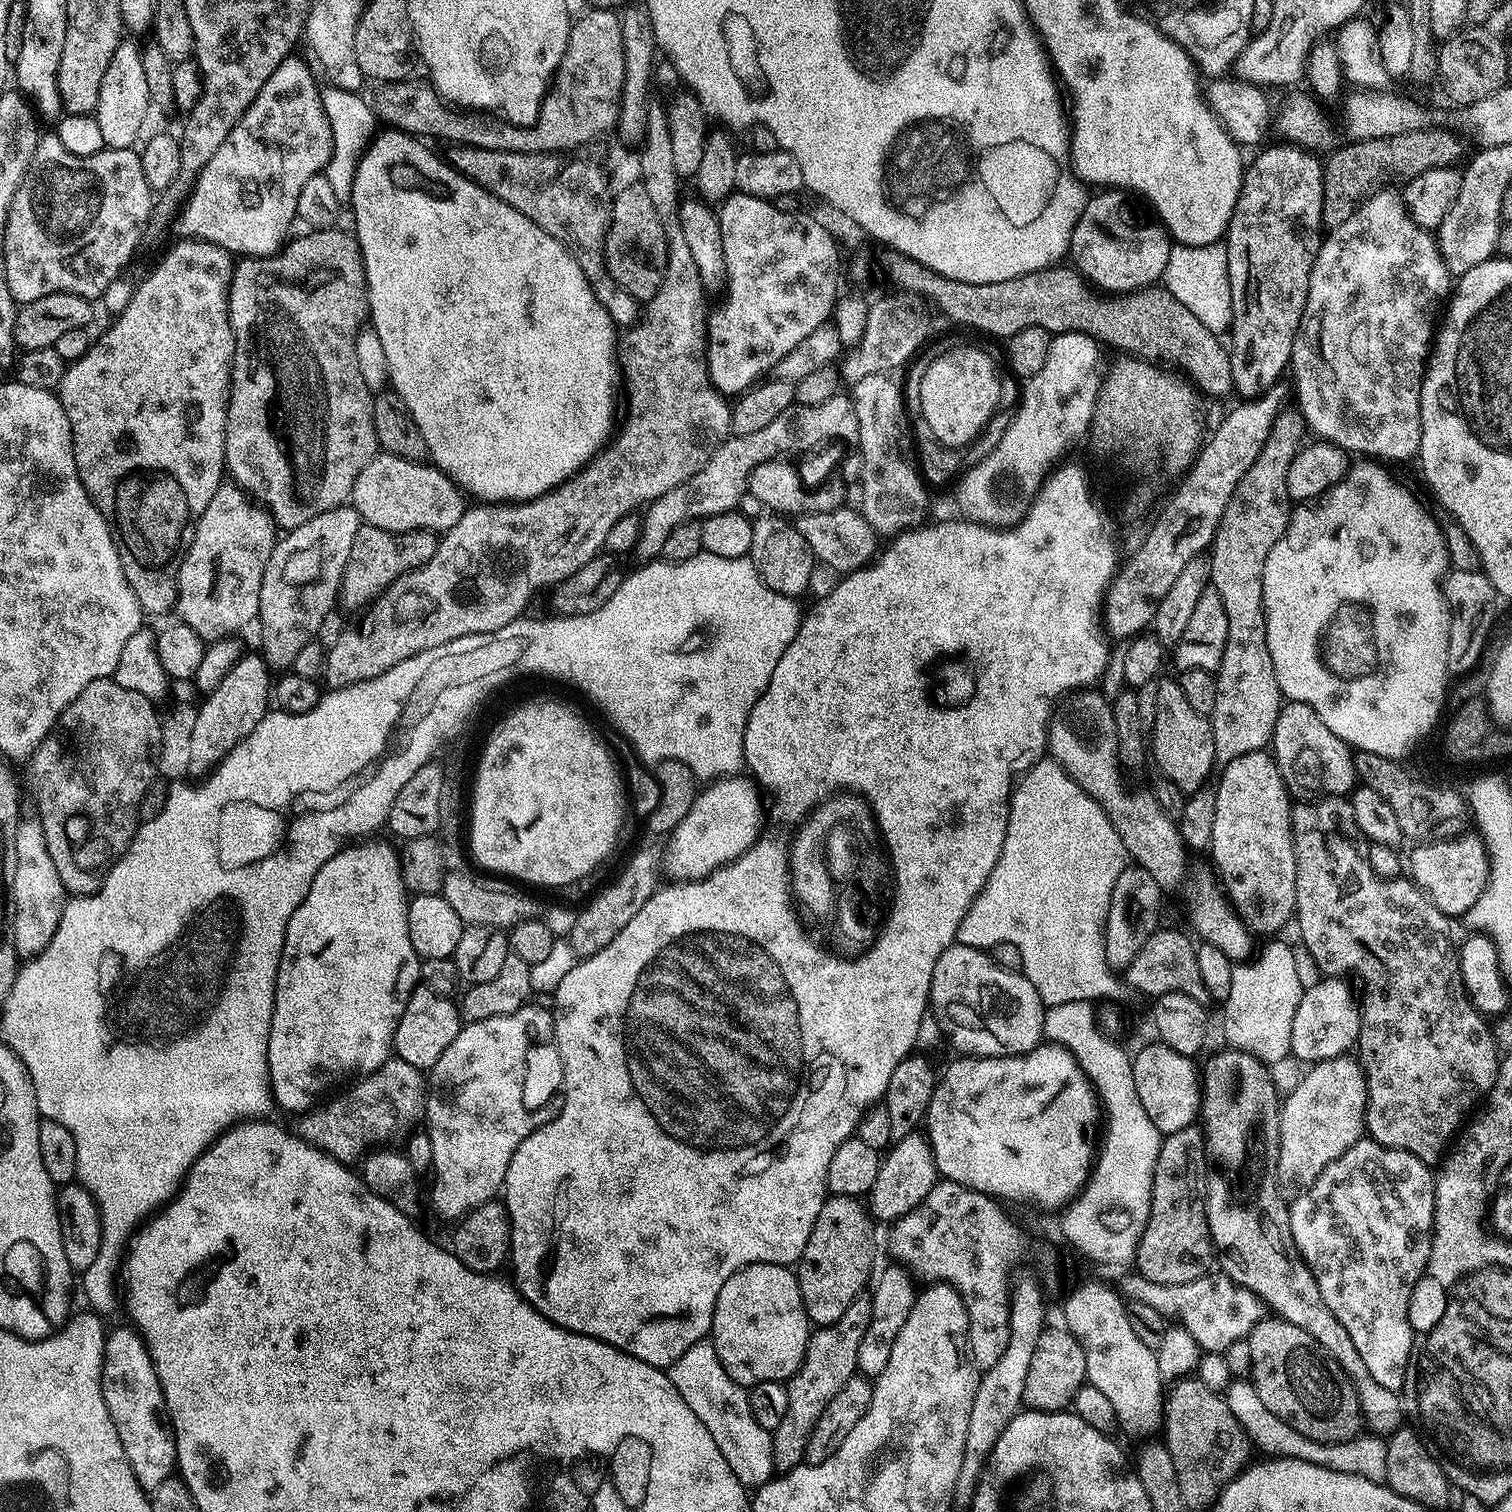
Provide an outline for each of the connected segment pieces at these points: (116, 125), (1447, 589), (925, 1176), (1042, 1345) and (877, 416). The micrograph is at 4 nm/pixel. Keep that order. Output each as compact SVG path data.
M124 38L121 39L120 45L118 46L118 50L114 50L114 58L110 58L110 66L106 66L106 75L102 78L102 90L98 90L98 106L96 107L96 111L94 113L96 117L96 121L98 122L98 127L102 130L102 142L104 143L105 148L131 148L138 141L138 130L141 129L141 121L142 118L145 117L146 108L149 103L152 102L150 98L150 89L146 87L146 77L144 73L144 68L142 66L142 48L138 43L135 44L134 41L128 40L132 38Z
M1452 568L1442 581L1444 600L1448 604L1450 618L1450 650L1448 651L1449 673L1467 674L1481 663L1480 655L1485 655L1486 645L1498 619L1496 603L1498 597L1490 578L1483 571L1458 570Z
M913 1134L902 1137L883 1153L878 1178L874 1178L872 1191L866 1197L866 1207L877 1221L901 1220L903 1216L910 1214L910 1210L914 1210L914 1206L922 1202L922 1198L926 1198L926 1194L930 1194L937 1182L936 1163L927 1135Z
M1045 1327L1044 1333L1038 1338L1038 1347L1030 1357L1030 1371L1026 1374L1026 1390L1022 1390L1024 1404L1034 1412L1063 1412L1071 1405L1074 1394L1087 1379L1086 1354L1082 1354L1082 1346L1078 1346L1078 1342L1068 1333L1067 1328Z
M879 372L870 378L862 378L862 382L851 385L850 399L852 409L858 418L858 451L862 458L862 478L858 485L860 491L859 511L866 518L866 522L881 537L891 538L897 532L906 532L909 528L917 527L925 523L928 512L928 492L925 481L919 471L912 468L904 461L904 456L900 453L900 416L905 415L904 397L899 383L892 381L891 375Z

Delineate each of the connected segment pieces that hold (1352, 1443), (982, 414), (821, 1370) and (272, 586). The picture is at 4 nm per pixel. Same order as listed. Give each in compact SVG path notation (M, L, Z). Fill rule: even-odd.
M1236 1378L1231 1381L1223 1398L1230 1406L1230 1414L1234 1414L1234 1418L1238 1418L1238 1426L1242 1426L1242 1430L1248 1435L1248 1443L1253 1449L1256 1448L1268 1458L1281 1456L1282 1458L1298 1458L1302 1462L1314 1462L1314 1466L1326 1466L1335 1472L1342 1474L1358 1474L1362 1478L1366 1478L1370 1482L1378 1482L1383 1484L1386 1481L1386 1446L1387 1439L1375 1434L1361 1434L1355 1440L1347 1440L1346 1442L1338 1442L1337 1444L1323 1444L1322 1442L1314 1442L1310 1438L1306 1438L1302 1434L1298 1434L1298 1430L1294 1430L1294 1426L1286 1426L1286 1422L1282 1422L1282 1418L1278 1418L1278 1414L1270 1414L1270 1410L1266 1410L1266 1406L1262 1406L1262 1398L1258 1398L1256 1388L1252 1385L1251 1379Z
M961 346L950 350L948 353L942 354L934 362L930 362L930 370L926 370L926 375L922 377L922 414L929 424L930 430L934 430L934 438L938 438L938 442L942 442L947 448L963 449L963 444L968 444L988 423L992 420L992 415L996 412L996 407L1000 404L1000 372L996 369L996 364L983 352L980 348L968 348Z
M861 1294L854 1298L854 1302L850 1302L850 1306L846 1306L846 1314L842 1314L838 1322L825 1328L817 1327L808 1339L802 1366L786 1384L786 1418L782 1418L778 1430L772 1433L772 1453L777 1473L789 1472L791 1468L805 1463L804 1452L808 1448L810 1434L814 1434L818 1418L822 1418L822 1410L826 1410L834 1394L838 1394L838 1390L842 1390L846 1382L850 1382L850 1378L857 1375L858 1346L862 1343L862 1337L866 1335L866 1326L870 1326L871 1313L871 1295Z
M341 506L310 518L310 522L302 522L302 526L285 535L285 540L277 539L258 594L260 644L269 669L291 669L302 646L321 635L320 627L327 622L336 600L338 604L346 558L350 558L350 546L354 546L354 534L358 534L361 523L356 508Z

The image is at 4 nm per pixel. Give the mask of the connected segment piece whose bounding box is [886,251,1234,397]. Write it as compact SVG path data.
M891 251L889 257L890 264L886 276L891 284L904 292L930 300L956 324L977 328L988 336L1001 336L1001 338L1018 334L1018 330L1026 330L1030 326L1038 326L1049 334L1086 332L1089 336L1095 336L1103 345L1113 344L1116 348L1124 347L1128 351L1125 353L1133 357L1159 362L1169 369L1179 370L1205 397L1224 396L1228 391L1230 393L1233 391L1232 357L1225 341L1202 325L1194 314L1164 286L1141 288L1138 292L1127 294L1097 294L1090 290L1089 285L1078 272L1071 267L1064 268L1065 266L1043 268L1037 272L1022 274L1018 278L1006 278L1006 282L970 284L959 282L958 279L946 278L900 252Z

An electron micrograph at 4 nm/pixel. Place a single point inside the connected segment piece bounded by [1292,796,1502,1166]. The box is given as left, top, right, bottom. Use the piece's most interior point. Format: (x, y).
(1428, 1057)

